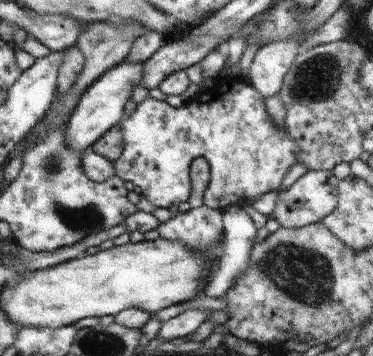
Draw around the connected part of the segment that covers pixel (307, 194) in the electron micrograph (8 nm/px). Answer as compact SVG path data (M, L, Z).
M309 170L293 186L281 191L271 217L275 218L281 227L293 229L314 223L322 223L323 218L337 207L338 195L336 191L338 182L331 171Z

